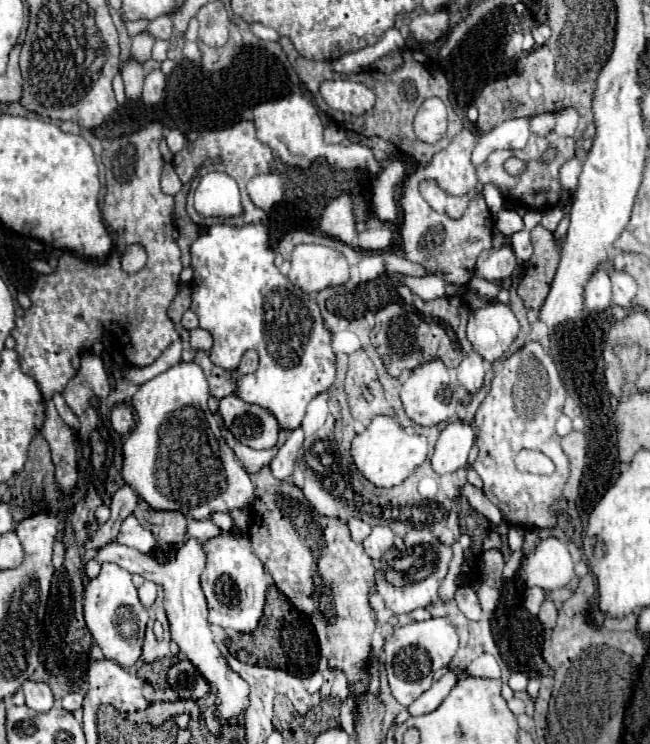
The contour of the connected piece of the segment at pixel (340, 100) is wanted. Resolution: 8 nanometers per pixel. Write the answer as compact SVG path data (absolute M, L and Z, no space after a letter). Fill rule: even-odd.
M348 78L327 80L321 84L319 91L332 109L352 115L368 113L376 100L375 94L364 84Z

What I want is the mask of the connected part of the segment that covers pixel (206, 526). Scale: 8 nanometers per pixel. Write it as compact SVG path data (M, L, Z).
M188 519L188 535L200 539L200 541L208 541L210 537L218 537L218 533L224 533L218 525L214 525L212 521L194 521Z

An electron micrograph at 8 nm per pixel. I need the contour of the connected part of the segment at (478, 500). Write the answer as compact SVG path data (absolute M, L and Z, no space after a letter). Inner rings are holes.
M470 485L470 505L472 505L478 513L482 513L484 517L488 517L492 523L502 523L502 521L504 521L504 517L502 517L502 513L498 511L498 507L492 505L492 503L482 495L482 489L476 489L474 485Z

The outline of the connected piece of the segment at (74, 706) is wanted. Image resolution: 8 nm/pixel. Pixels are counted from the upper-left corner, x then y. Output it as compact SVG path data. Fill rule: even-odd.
M70 693L70 695L66 695L64 699L62 699L62 707L66 709L66 711L78 711L80 707L82 707L82 697L78 695L78 693Z

